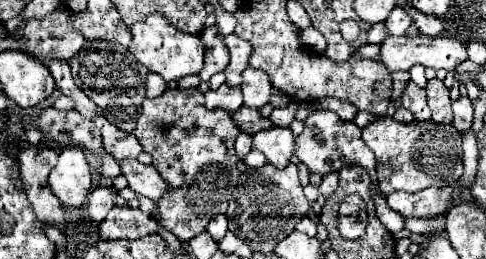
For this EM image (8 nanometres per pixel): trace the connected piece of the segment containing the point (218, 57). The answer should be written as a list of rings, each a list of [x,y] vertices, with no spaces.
[[[218,26],[206,28],[200,38],[202,38],[204,48],[206,48],[206,60],[204,60],[204,68],[200,72],[200,78],[208,80],[212,74],[226,68],[230,54],[228,54],[228,48],[226,48],[220,32],[218,32]]]

